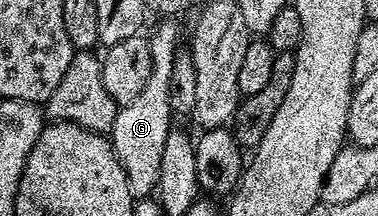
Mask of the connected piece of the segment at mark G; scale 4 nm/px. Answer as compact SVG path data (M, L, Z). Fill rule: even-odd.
M165 21L154 35L148 36L151 53L151 77L147 85L143 85L143 93L135 97L135 101L124 104L118 110L111 142L123 169L127 173L127 181L131 185L134 200L150 198L157 190L159 181L159 165L163 161L163 145L167 145L167 137L171 130L169 119L173 110L169 104L169 82L173 72L173 60L178 50L176 22Z

